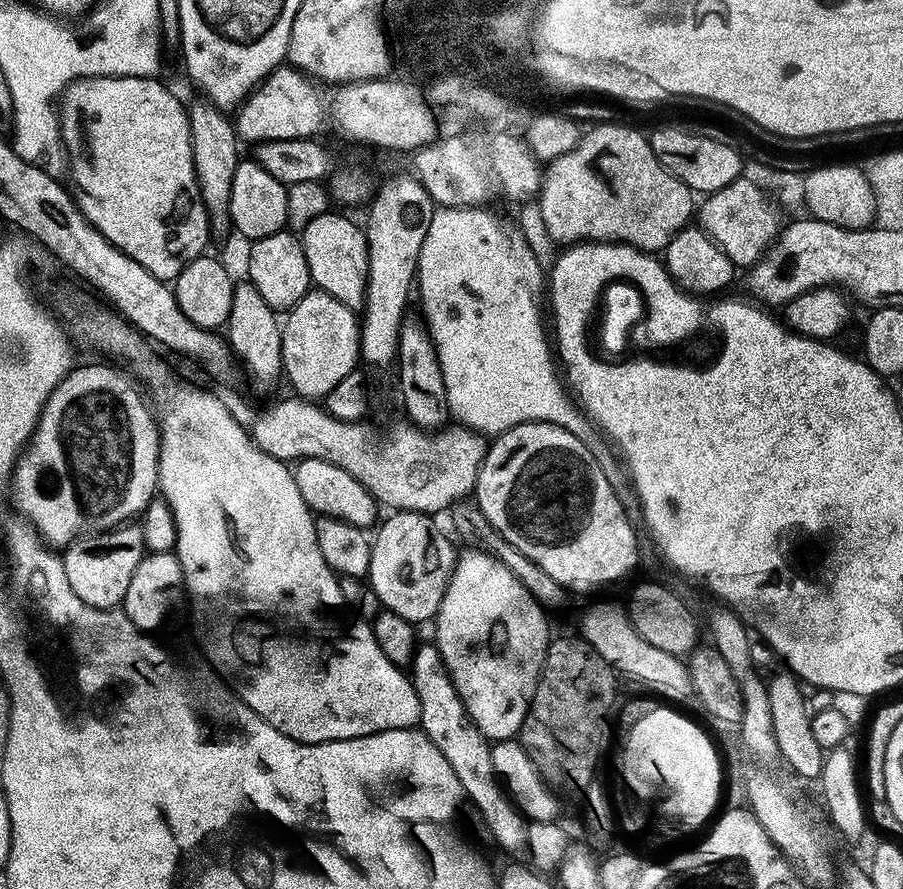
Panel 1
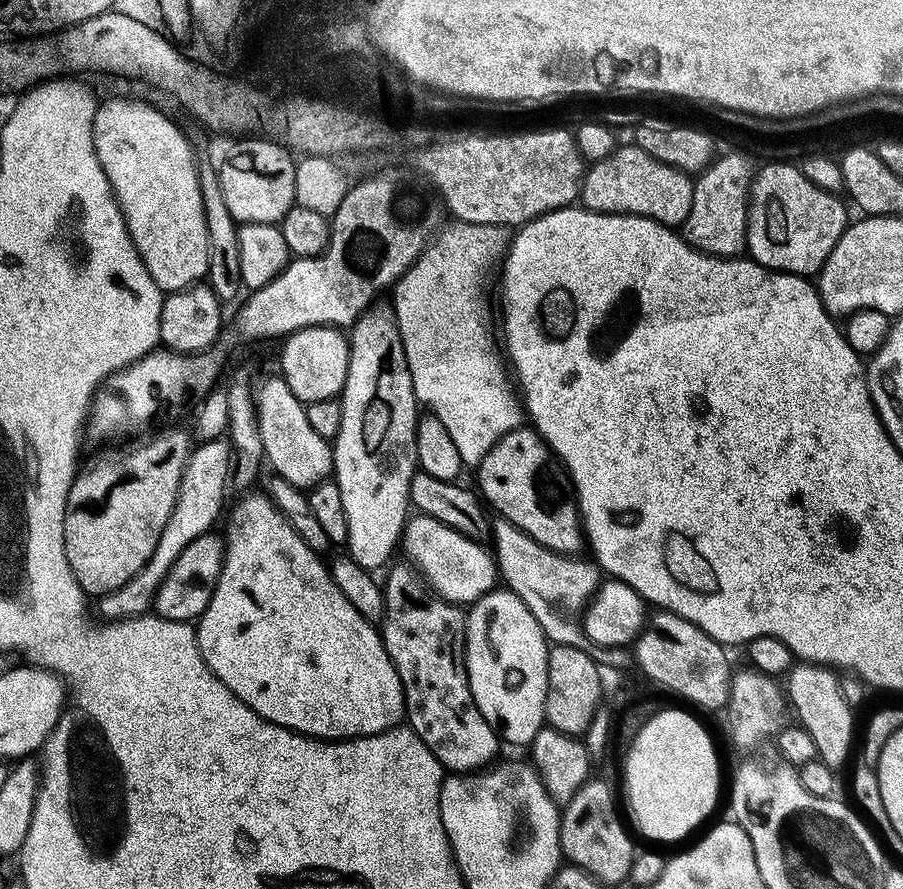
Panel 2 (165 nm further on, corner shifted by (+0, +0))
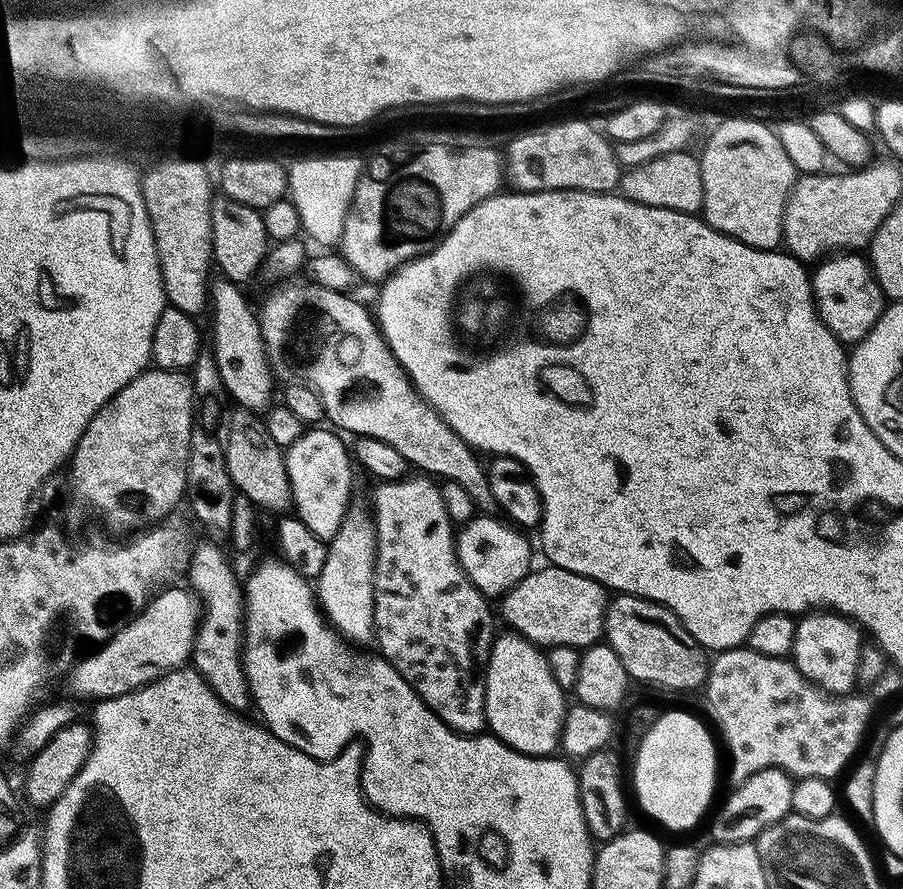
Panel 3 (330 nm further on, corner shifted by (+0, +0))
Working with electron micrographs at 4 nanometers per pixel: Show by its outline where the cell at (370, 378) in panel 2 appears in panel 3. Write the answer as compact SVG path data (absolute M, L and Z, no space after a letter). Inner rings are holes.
M359 502L349 504L342 518L342 526L334 538L327 541L328 553L320 575L315 577L316 599L328 621L345 640L371 641L374 636L374 570L376 569L376 522L371 511L368 512Z

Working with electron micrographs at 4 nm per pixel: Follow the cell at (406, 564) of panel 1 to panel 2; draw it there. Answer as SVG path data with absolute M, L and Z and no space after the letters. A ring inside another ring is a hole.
M423 514L413 515L404 526L402 552L409 556L405 557L414 565L424 583L451 604L471 606L497 587L496 557L484 547L481 541L471 540L469 536L438 522L438 518Z

